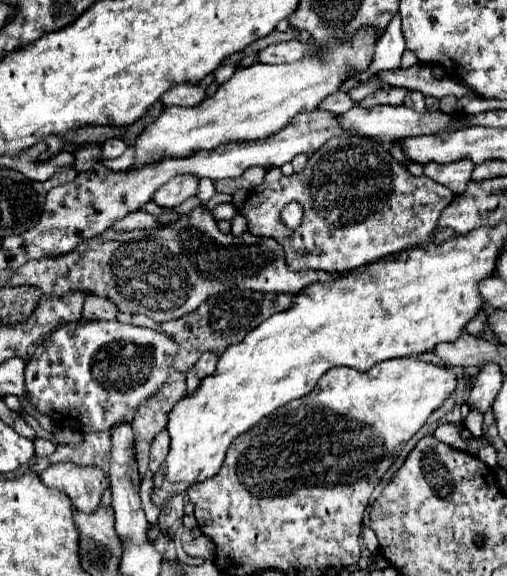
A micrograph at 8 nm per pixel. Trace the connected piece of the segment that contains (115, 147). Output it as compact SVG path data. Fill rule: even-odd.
M108 139L102 145L102 157L108 157L108 159L120 157L124 151L126 151L126 143L122 139Z

